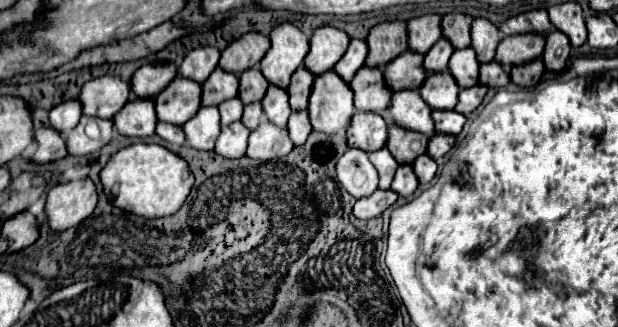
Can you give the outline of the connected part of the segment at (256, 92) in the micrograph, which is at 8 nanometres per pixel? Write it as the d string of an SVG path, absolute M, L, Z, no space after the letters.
M249 69L239 75L239 97L243 105L249 105L253 101L261 101L265 97L269 83L261 75L259 69Z

